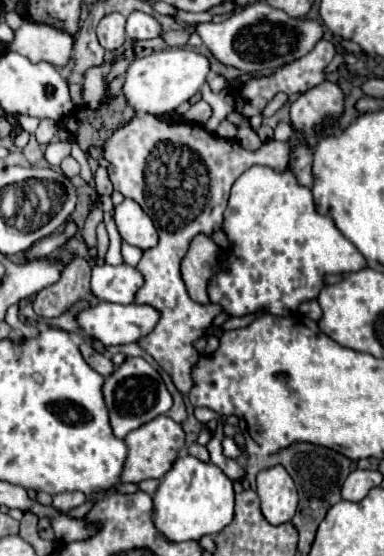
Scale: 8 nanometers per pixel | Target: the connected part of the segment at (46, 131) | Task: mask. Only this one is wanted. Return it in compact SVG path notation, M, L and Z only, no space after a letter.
M41 120L39 128L35 130L35 138L37 138L39 144L49 144L55 138L57 130L59 130L57 122L53 122L53 120Z

